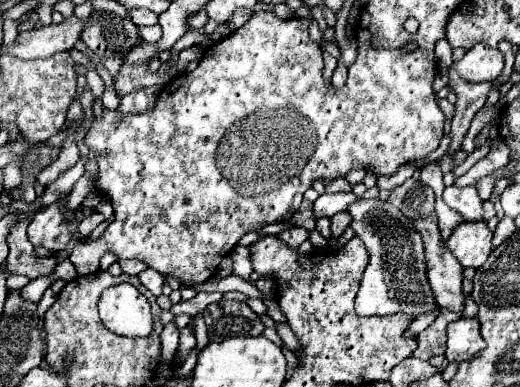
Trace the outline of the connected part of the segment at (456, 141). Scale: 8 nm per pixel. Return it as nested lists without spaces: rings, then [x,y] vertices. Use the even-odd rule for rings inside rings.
[[[450,69],[450,85],[452,85],[452,91],[458,95],[458,101],[456,101],[456,111],[454,111],[452,129],[450,129],[450,147],[446,155],[460,151],[462,139],[470,127],[472,117],[484,107],[484,101],[488,99],[488,93],[496,87],[496,81],[468,83],[454,69]]]

